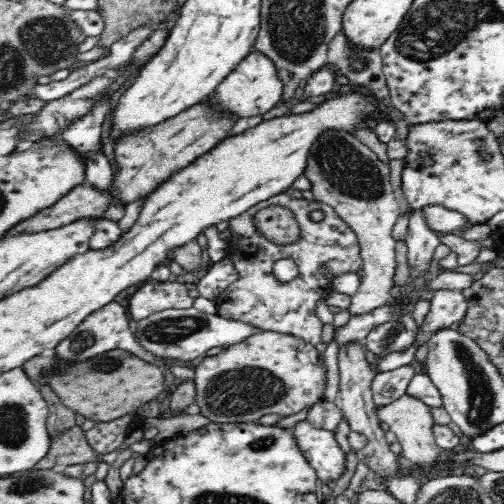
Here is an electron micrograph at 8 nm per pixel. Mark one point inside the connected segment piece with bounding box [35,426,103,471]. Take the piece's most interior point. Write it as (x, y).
(71, 448)

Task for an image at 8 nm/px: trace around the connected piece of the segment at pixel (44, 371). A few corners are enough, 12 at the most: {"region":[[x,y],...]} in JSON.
{"region":[[118,349],[21,367],[95,423],[156,400],[163,369]]}

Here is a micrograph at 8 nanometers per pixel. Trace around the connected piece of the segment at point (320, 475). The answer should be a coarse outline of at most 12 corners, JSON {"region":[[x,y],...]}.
{"region":[[308,422],[294,428],[321,484],[347,472],[348,454],[335,434]]}

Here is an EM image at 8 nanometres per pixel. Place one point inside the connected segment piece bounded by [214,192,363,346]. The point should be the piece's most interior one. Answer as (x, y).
(328, 247)

